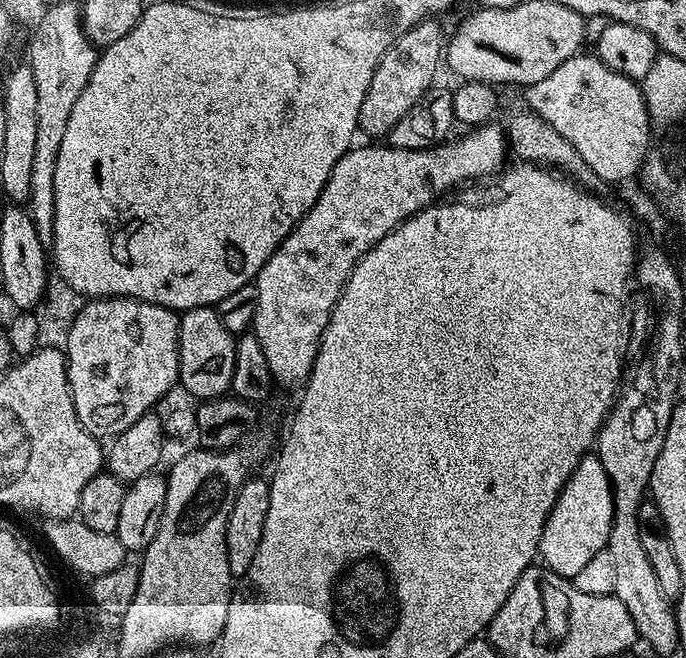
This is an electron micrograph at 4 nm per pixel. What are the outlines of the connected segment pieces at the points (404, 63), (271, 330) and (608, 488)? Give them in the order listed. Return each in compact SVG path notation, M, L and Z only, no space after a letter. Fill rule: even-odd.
M436 18L419 20L410 30L406 30L395 40L386 50L386 54L378 62L374 70L374 78L370 78L370 90L366 90L366 98L362 98L362 110L360 111L359 131L368 136L387 137L390 130L394 130L403 116L414 110L416 103L428 93L429 88L437 83L436 71L442 68L442 53L446 48L446 32L440 29L440 24Z
M489 122L481 124L479 127L473 127L471 130L465 131L465 136L461 140L457 138L449 139L447 142L434 148L420 148L418 150L402 150L391 146L383 146L384 148L359 148L353 146L349 148L346 154L342 154L342 158L338 158L338 166L334 166L334 170L330 170L330 178L326 182L326 186L322 190L322 194L318 194L318 198L314 202L311 210L301 218L296 224L296 229L278 246L278 250L269 258L262 266L262 270L255 278L256 289L258 290L258 306L256 313L252 319L251 331L258 338L262 350L266 353L266 362L270 366L270 374L273 381L277 385L280 384L284 388L303 389L308 383L308 375L312 372L312 363L316 361L316 355L320 349L320 335L326 330L330 314L334 310L334 306L338 302L338 298L342 294L342 290L346 286L346 282L350 278L350 274L354 270L356 263L360 261L365 254L371 250L378 242L382 242L382 238L386 238L386 234L390 234L408 217L421 212L423 208L430 207L431 204L437 203L451 188L459 189L461 186L467 185L469 182L476 182L479 176L491 177L493 174L499 173L505 167L504 148L506 152L506 133L499 123Z
M583 456L564 483L544 523L538 549L543 567L569 578L581 573L590 558L607 549L613 514L612 484L599 456Z

